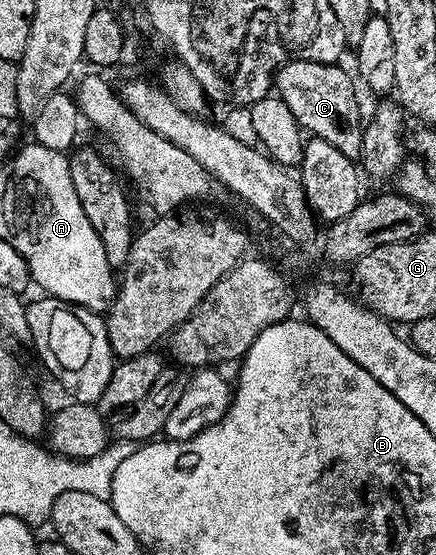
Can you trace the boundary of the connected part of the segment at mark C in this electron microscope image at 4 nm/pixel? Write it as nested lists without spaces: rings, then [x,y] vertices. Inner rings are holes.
[[[292,59],[277,70],[274,76],[274,91],[284,102],[286,109],[290,109],[297,125],[309,136],[330,141],[334,149],[346,153],[346,157],[354,161],[361,158],[360,103],[356,100],[356,87],[352,84],[351,77],[340,65]]]

